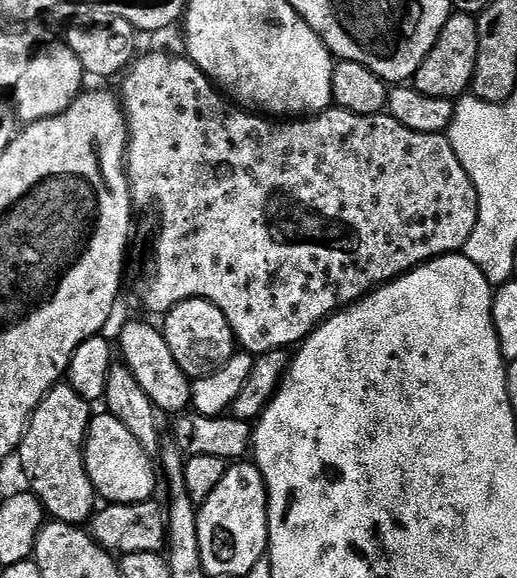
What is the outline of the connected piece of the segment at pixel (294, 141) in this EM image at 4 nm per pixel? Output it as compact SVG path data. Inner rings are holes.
M150 52L141 56L121 77L120 103L128 129L126 176L130 179L131 201L142 208L155 204L162 219L158 228L158 249L154 252L154 273L146 284L148 311L165 314L185 300L207 300L221 310L224 318L228 318L239 349L251 354L277 352L289 349L289 344L301 345L322 321L369 296L375 288L381 288L383 284L389 284L439 256L453 256L465 249L476 226L478 195L464 166L460 166L460 158L456 158L452 150L449 135L408 130L408 126L400 126L400 122L389 114L361 116L337 106L331 106L317 116L275 122L235 106L188 58L169 56L166 52Z

